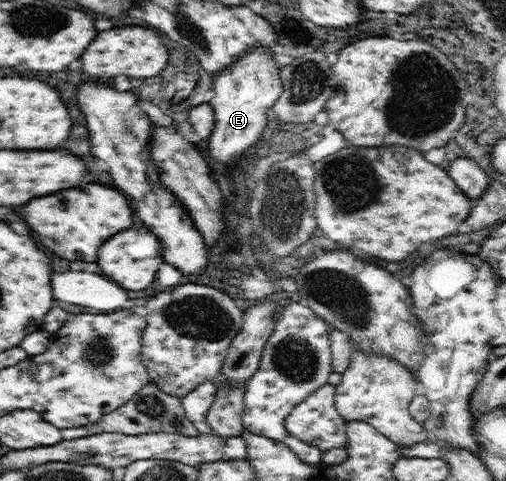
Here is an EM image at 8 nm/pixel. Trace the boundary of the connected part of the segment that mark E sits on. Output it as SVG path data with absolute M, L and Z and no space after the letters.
M260 46L250 48L236 63L226 66L215 75L212 95L207 97L216 118L208 138L213 159L228 163L228 159L236 159L242 151L254 149L271 116L272 106L283 92L279 70L270 48Z

